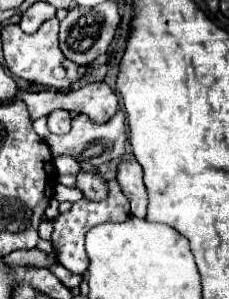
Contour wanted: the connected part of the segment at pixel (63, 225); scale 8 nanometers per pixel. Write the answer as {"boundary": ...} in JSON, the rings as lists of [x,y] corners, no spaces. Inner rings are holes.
{"boundary":[[[113,178],[107,182],[109,186],[109,196],[101,202],[95,202],[95,200],[87,200],[85,196],[81,200],[77,200],[69,212],[61,214],[55,224],[53,224],[53,236],[51,236],[51,242],[53,242],[53,248],[57,250],[57,260],[69,270],[69,272],[75,272],[75,274],[85,274],[87,272],[87,252],[85,252],[85,234],[97,226],[97,224],[103,224],[103,222],[125,222],[131,212],[129,212],[129,200],[127,196],[121,192],[119,188],[119,182]]]}

